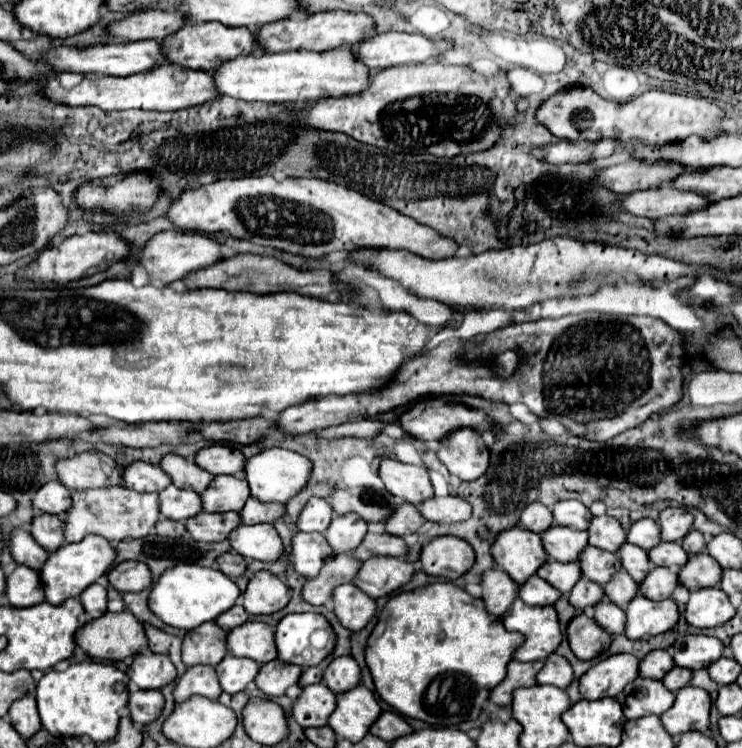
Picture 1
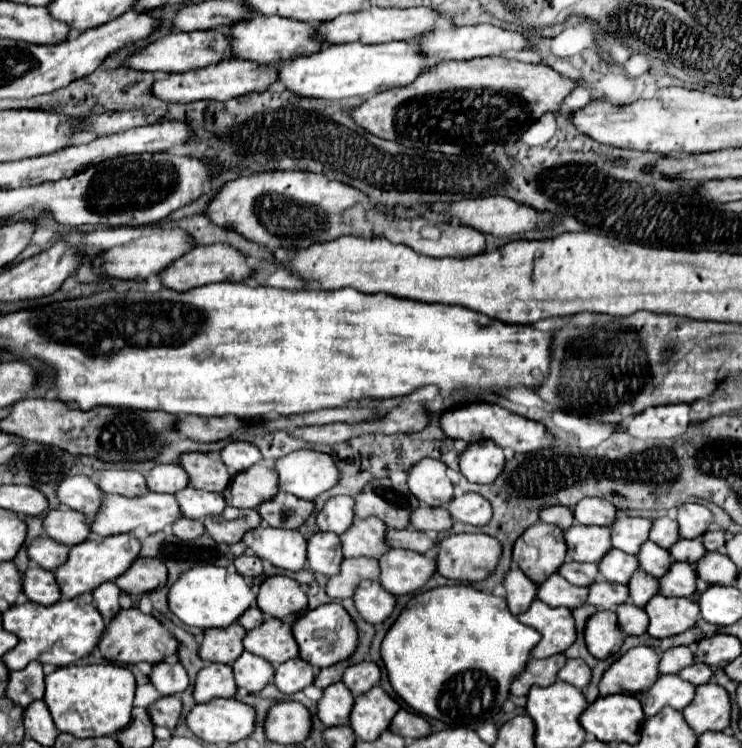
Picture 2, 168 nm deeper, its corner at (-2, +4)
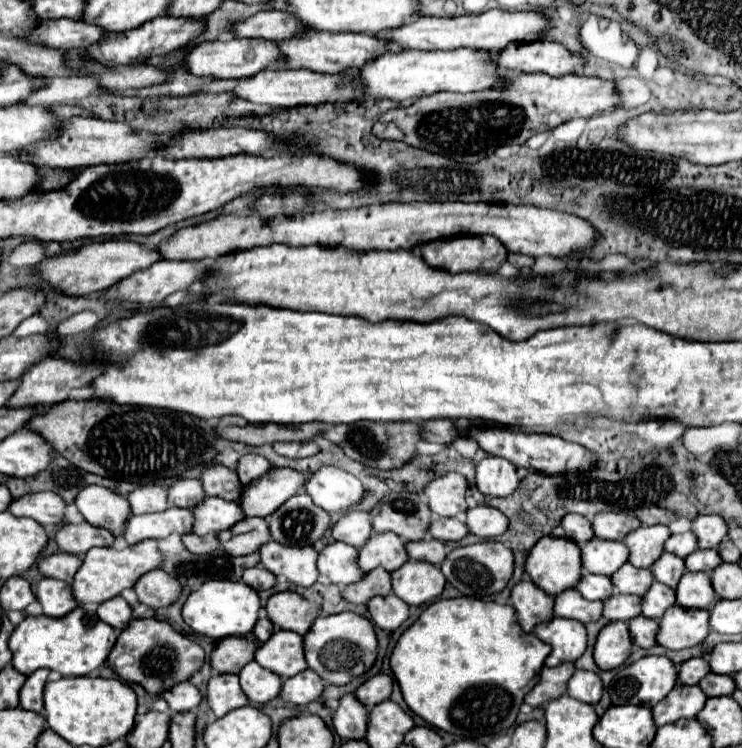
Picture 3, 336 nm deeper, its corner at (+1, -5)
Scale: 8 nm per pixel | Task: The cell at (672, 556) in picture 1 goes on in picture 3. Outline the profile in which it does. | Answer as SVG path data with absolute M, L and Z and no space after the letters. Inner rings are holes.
M695 550L693 554L689 554L689 558L685 560L687 570L703 570L703 572L713 572L719 564L721 564L721 556L717 550Z

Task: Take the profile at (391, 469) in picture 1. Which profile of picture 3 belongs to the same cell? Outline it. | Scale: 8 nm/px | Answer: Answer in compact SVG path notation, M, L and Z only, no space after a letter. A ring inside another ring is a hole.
M449 472L435 478L425 488L425 494L429 498L429 508L437 516L459 516L467 512L467 502L465 502L467 488L469 488L467 478L457 472Z

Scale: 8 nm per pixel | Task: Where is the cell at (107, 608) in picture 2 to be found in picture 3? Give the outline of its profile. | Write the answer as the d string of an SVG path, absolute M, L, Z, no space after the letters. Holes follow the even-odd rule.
M121 596L111 598L109 602L101 604L99 610L97 610L97 614L99 614L99 618L101 618L103 622L107 622L109 626L113 626L113 628L117 628L117 630L125 630L125 628L129 626L131 618L133 618L131 606L129 606Z

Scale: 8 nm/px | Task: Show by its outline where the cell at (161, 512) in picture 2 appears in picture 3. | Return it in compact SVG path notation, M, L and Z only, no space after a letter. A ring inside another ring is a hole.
M167 508L163 512L155 514L141 514L141 516L129 516L129 522L125 524L125 538L129 544L137 544L143 540L159 540L168 538L169 534L189 534L193 532L195 516L189 508Z

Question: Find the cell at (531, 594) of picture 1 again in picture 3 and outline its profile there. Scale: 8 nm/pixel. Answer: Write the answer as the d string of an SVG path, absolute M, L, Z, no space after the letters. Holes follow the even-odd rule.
M565 590L555 596L555 616L573 618L583 624L597 622L603 616L603 602L585 600L577 590Z

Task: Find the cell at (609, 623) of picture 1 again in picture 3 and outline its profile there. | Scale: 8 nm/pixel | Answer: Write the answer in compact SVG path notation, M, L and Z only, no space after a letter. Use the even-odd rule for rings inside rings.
M637 616L629 622L629 630L633 636L633 642L641 648L653 648L657 646L657 620L649 620L645 616Z

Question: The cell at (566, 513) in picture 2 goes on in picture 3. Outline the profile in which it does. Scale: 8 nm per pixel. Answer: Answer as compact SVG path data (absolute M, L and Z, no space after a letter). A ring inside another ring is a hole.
M567 514L563 518L561 526L565 528L565 536L571 538L571 540L575 540L577 544L585 544L591 538L595 538L591 522L585 516L581 516L581 514Z

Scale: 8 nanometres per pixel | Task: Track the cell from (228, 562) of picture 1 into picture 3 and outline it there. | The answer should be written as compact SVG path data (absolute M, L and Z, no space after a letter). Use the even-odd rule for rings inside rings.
M255 566L255 568L247 568L243 572L243 582L255 590L269 590L275 586L275 576L267 568Z

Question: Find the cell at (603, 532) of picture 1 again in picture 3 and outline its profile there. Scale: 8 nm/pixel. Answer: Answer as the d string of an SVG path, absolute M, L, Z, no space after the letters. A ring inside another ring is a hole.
M641 526L625 538L625 546L631 550L629 562L635 568L651 568L663 554L663 544L671 536L667 526Z

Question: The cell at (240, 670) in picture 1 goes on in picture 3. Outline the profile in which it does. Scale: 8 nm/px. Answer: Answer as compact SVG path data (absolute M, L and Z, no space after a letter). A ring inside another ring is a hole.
M249 662L241 674L241 688L247 694L247 698L255 704L265 704L279 696L283 680L275 672L269 672L267 668L261 668L257 662Z

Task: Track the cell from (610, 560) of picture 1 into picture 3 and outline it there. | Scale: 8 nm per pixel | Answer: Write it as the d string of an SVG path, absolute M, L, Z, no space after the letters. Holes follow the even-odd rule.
M627 562L627 566L621 566L621 570L617 570L617 574L611 576L611 580L619 594L643 596L655 578L653 578L651 570L641 570Z

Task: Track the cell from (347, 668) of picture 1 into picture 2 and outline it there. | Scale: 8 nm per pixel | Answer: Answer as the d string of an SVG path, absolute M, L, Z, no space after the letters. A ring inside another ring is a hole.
M362 661L362 663L350 665L342 675L342 683L350 689L350 693L354 697L372 689L378 681L380 681L380 669L372 661Z

